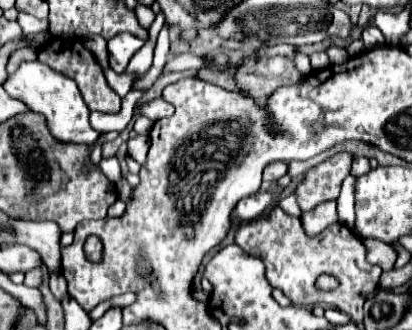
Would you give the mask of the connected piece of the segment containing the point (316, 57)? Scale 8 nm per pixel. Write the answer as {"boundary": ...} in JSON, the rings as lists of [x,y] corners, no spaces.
{"boundary":[[[323,51],[313,53],[313,55],[309,57],[309,61],[311,61],[311,69],[313,69],[313,71],[321,71],[321,69],[329,67],[329,57],[327,57],[327,53],[323,53]]]}

